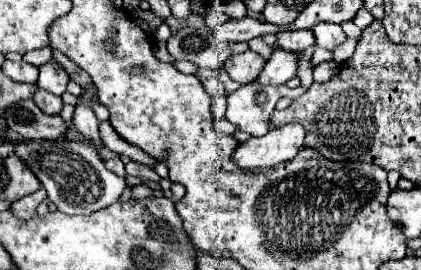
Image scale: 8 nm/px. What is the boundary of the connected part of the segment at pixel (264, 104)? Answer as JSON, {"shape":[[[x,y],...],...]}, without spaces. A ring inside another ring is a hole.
{"shape":[[[256,82],[244,84],[228,96],[226,120],[242,132],[264,136],[268,134],[268,122],[278,98],[289,96],[294,100],[306,90],[302,86],[291,89],[288,86],[260,86]]]}

